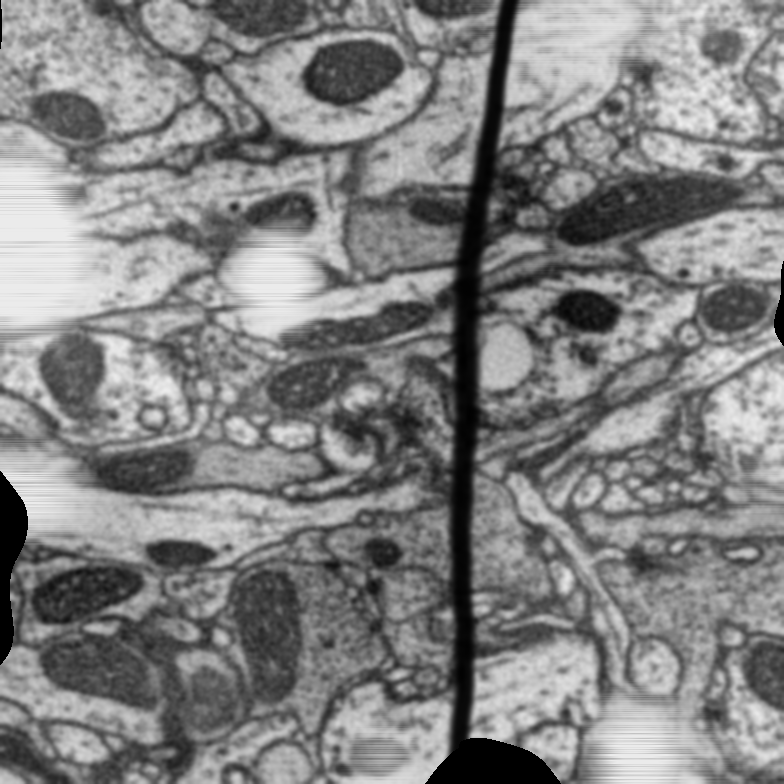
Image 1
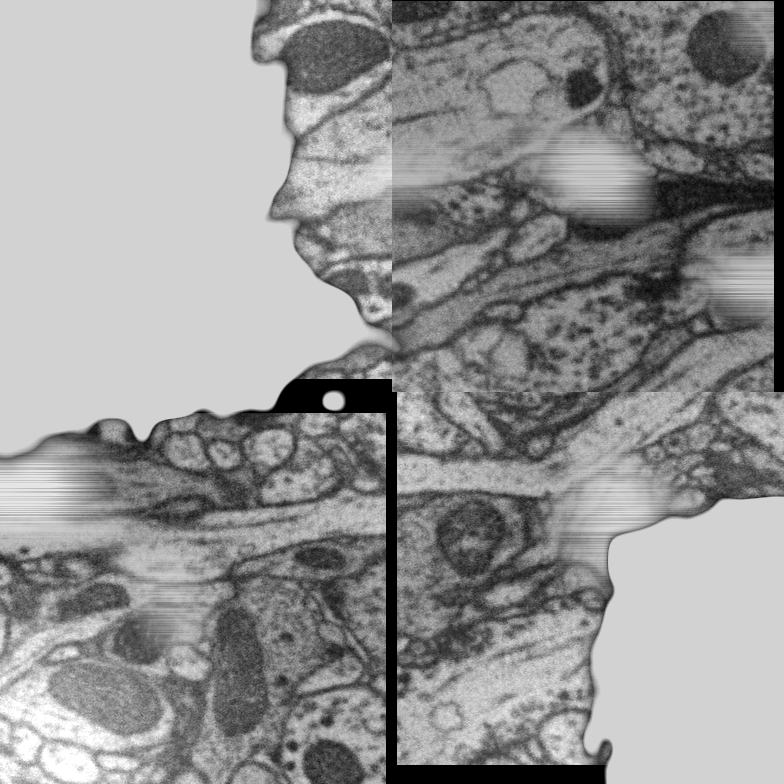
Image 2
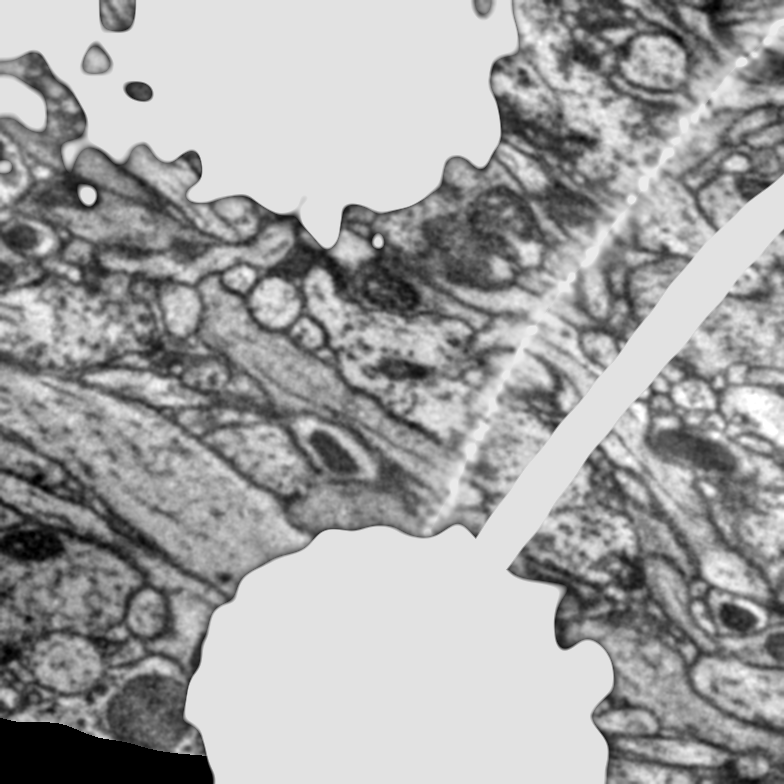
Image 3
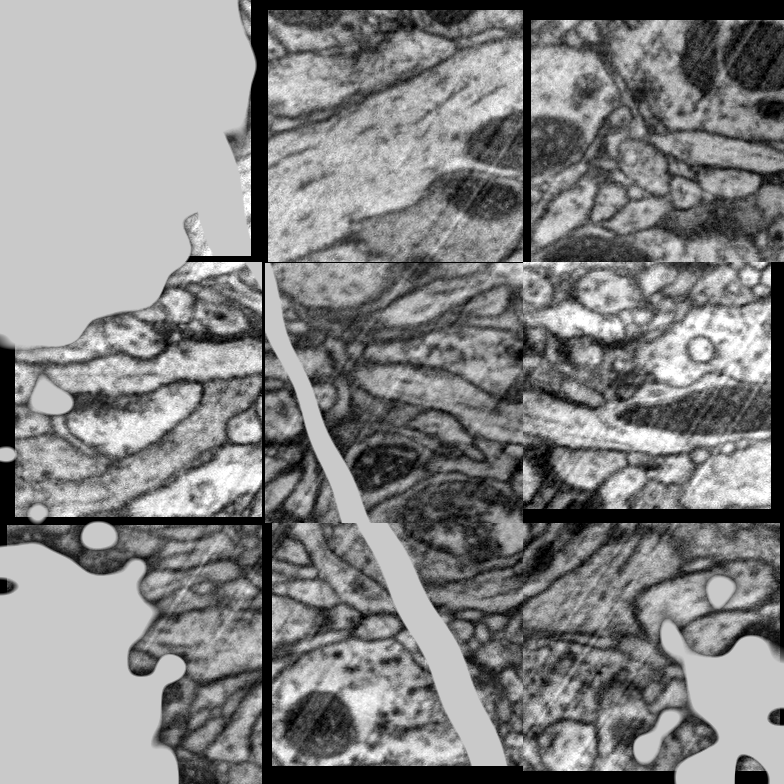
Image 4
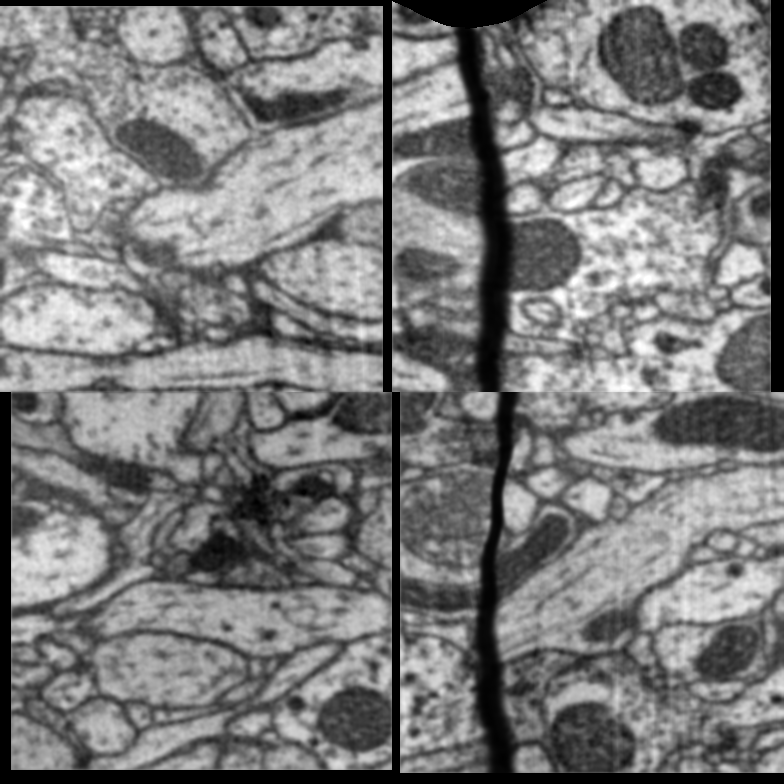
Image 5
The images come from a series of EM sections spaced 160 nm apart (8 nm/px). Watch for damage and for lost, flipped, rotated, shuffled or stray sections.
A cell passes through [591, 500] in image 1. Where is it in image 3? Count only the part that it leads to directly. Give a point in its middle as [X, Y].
[541, 185]

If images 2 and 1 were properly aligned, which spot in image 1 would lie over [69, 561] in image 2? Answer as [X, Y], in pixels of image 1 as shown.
[84, 541]

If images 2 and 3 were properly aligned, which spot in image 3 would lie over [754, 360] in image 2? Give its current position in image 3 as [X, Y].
[750, 555]

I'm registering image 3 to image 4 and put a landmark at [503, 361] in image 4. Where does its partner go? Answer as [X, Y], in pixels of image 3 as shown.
[464, 416]

